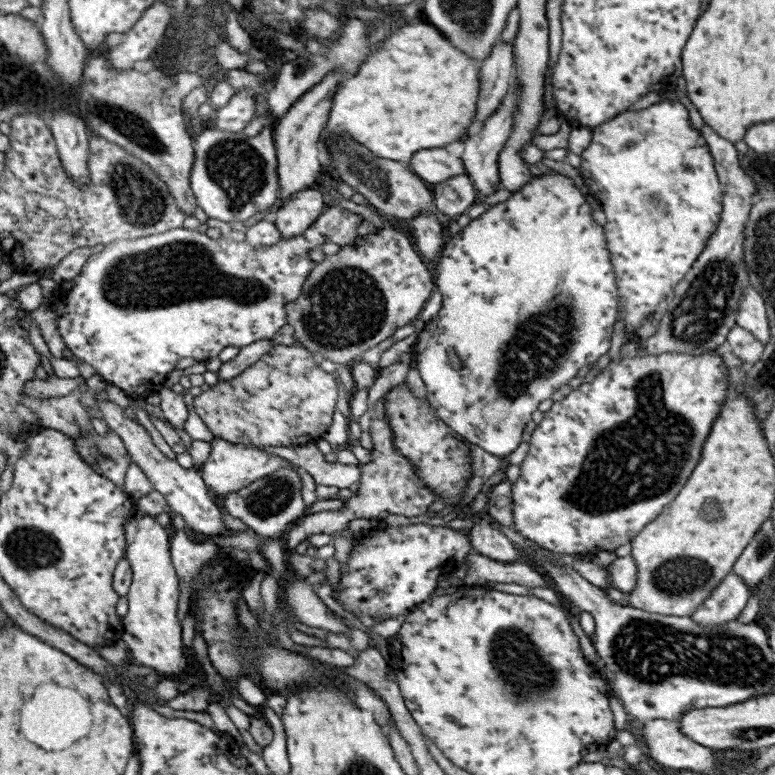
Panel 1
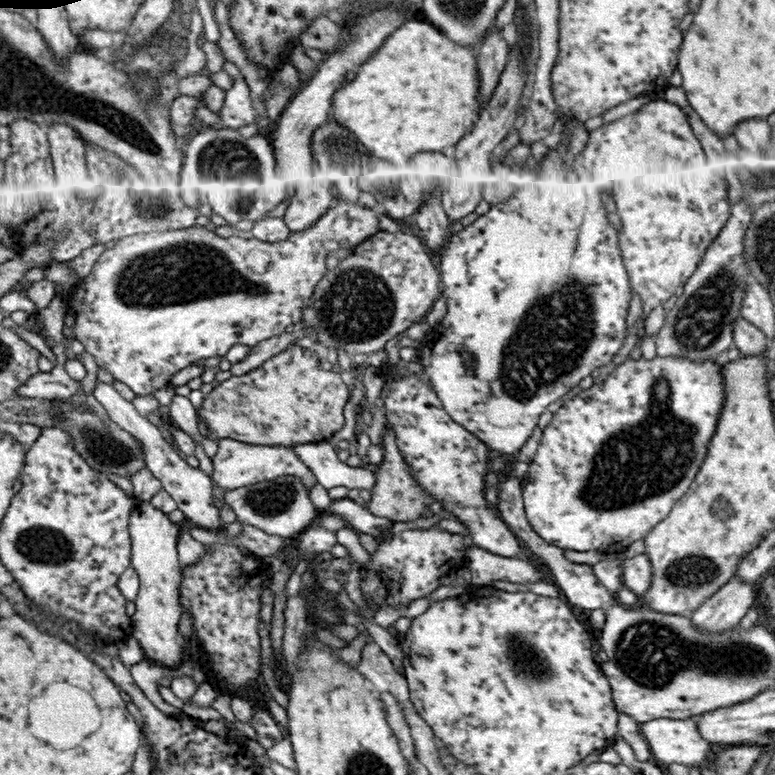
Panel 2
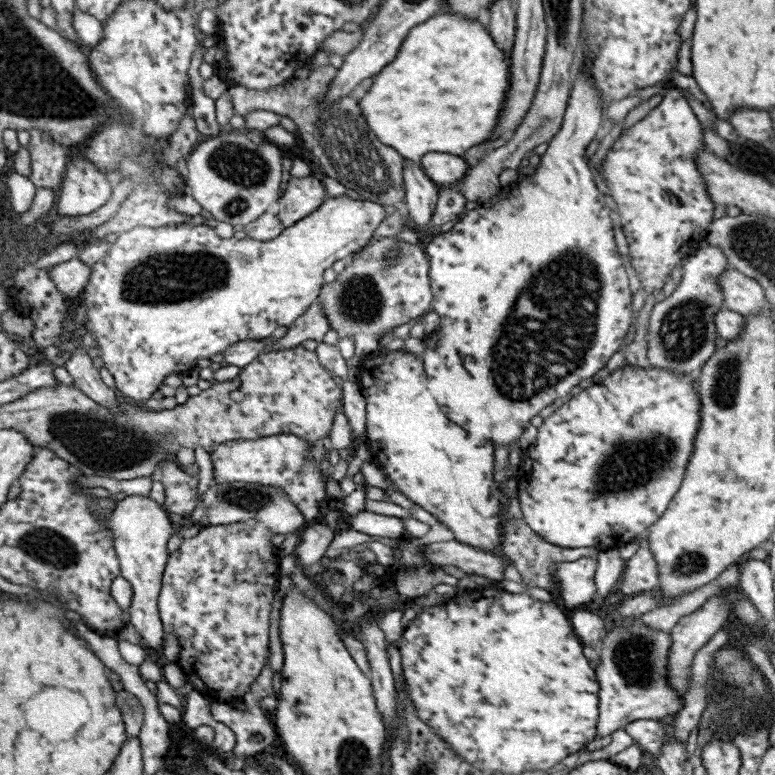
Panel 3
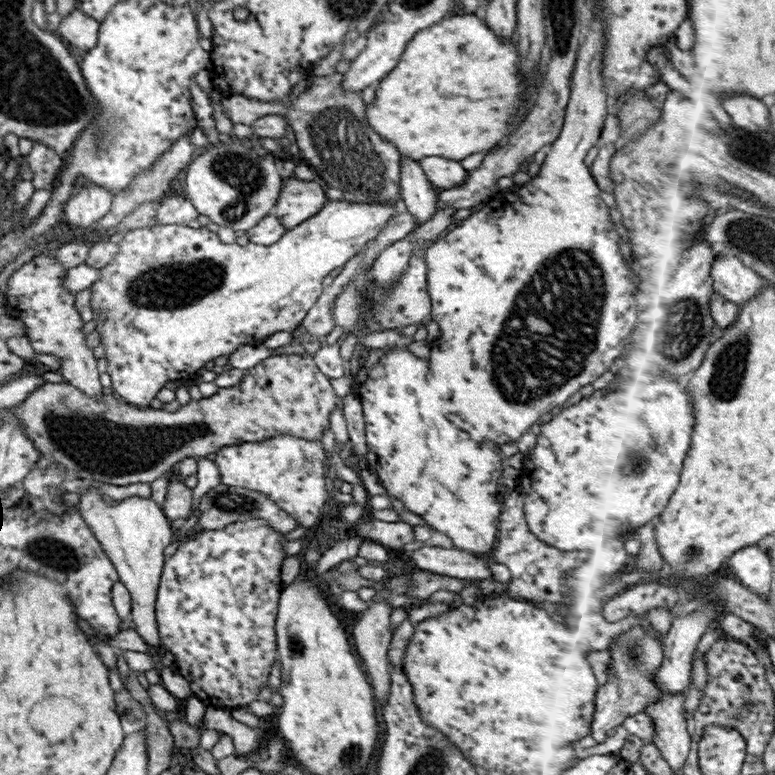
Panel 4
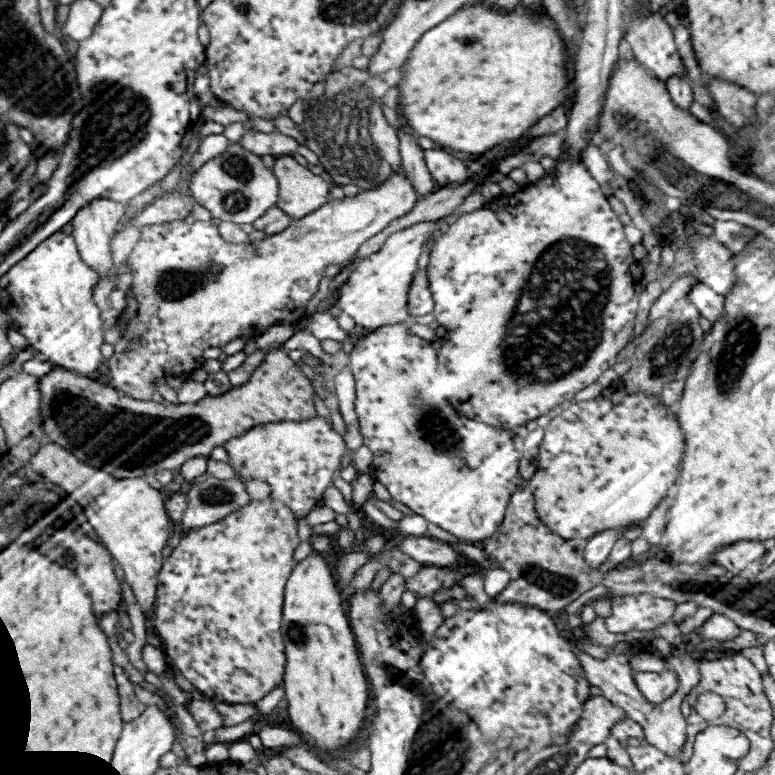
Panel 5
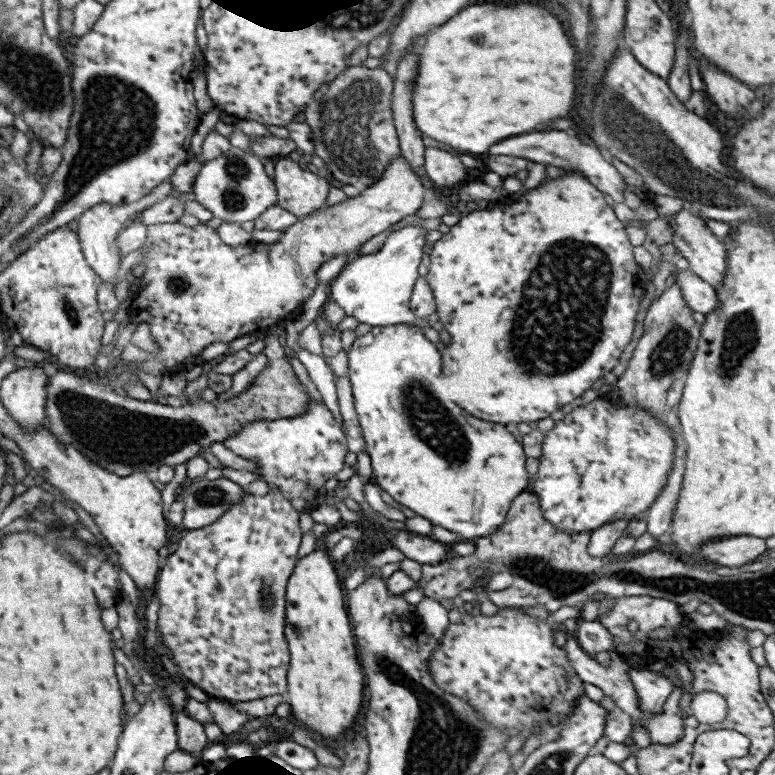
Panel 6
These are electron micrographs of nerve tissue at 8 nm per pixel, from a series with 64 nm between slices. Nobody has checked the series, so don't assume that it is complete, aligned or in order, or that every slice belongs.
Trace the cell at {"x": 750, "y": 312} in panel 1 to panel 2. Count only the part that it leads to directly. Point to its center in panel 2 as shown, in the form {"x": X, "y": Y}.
{"x": 757, "y": 309}

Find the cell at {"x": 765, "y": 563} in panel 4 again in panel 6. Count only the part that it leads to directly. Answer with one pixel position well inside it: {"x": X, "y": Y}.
{"x": 732, "y": 552}

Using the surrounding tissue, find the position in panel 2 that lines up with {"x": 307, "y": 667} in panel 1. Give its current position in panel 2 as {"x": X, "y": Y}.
{"x": 315, "y": 667}

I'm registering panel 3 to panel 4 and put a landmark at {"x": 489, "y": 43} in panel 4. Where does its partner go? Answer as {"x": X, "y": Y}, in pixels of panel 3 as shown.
{"x": 490, "y": 38}

